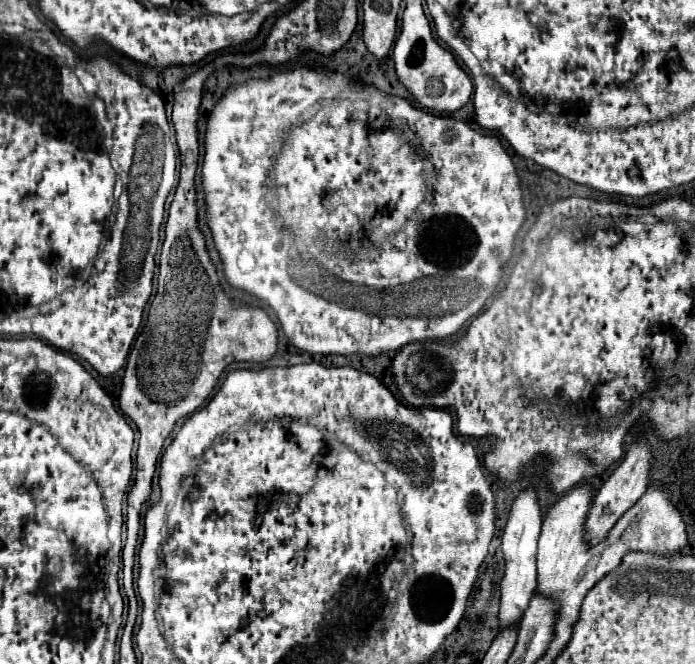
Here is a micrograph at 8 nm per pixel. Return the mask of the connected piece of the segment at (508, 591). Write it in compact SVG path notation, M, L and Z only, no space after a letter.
M533 489L523 491L509 513L509 521L503 533L503 553L505 553L505 577L501 581L501 605L499 605L499 629L509 629L521 621L521 615L529 607L529 599L537 587L537 571L535 571L535 555L537 555L537 539L541 533L541 511L537 503L537 493Z

